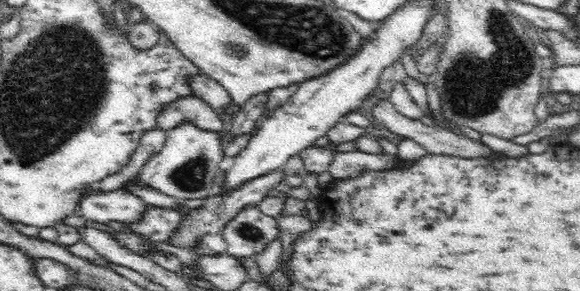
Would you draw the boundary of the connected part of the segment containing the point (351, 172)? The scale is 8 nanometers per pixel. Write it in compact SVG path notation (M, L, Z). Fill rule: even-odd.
M343 150L337 151L333 156L332 165L328 167L329 175L334 179L350 179L360 175L362 171L371 169L372 171L386 171L394 169L398 165L399 157L384 154L364 154L356 152L344 153Z

